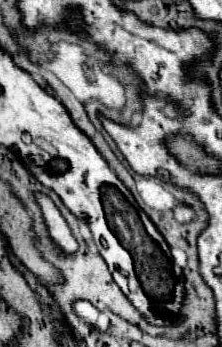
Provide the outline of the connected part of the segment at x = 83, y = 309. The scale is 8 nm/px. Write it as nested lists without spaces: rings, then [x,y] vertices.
[[[77,301],[75,303],[75,311],[77,311],[77,315],[79,317],[83,317],[87,323],[91,323],[91,325],[95,325],[95,321],[97,321],[97,317],[99,317],[99,311],[89,303],[89,301]]]

